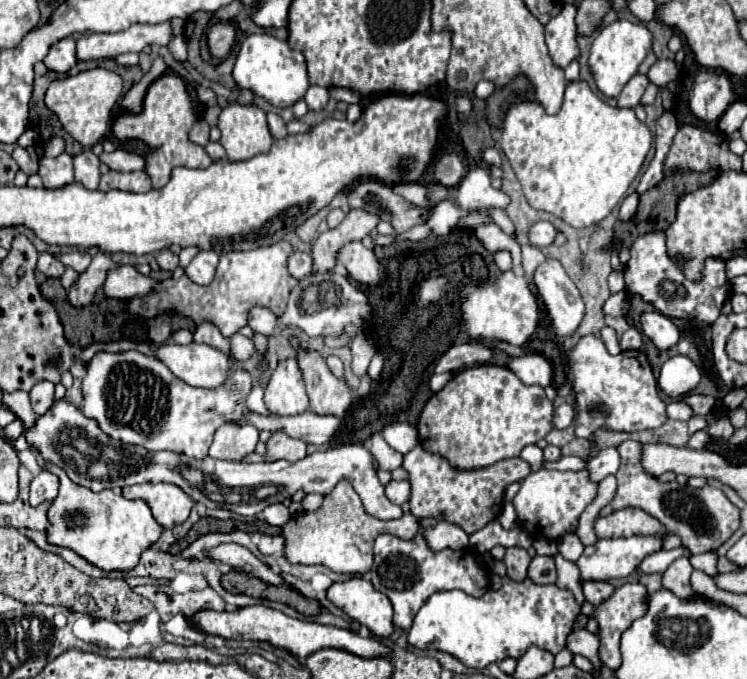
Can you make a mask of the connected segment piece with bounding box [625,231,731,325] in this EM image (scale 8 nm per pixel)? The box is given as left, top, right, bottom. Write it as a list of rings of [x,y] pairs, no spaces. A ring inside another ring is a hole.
[[[651,231],[637,237],[631,245],[631,259],[625,265],[625,283],[629,293],[641,295],[647,303],[651,303],[665,317],[677,319],[699,319],[703,323],[713,325],[721,313],[723,301],[729,297],[729,283],[725,277],[725,263],[721,259],[707,259],[703,263],[701,279],[689,281],[685,273],[669,259],[665,247],[665,233]]]

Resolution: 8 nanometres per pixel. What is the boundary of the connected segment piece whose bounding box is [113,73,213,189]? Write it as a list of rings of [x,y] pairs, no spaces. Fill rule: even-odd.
[[[165,73],[157,81],[153,81],[147,89],[147,95],[143,99],[141,113],[121,113],[113,125],[113,133],[122,142],[128,140],[140,140],[147,146],[148,152],[145,158],[145,173],[153,181],[153,189],[161,189],[175,167],[197,167],[205,169],[211,165],[211,157],[205,153],[201,145],[195,145],[189,141],[189,131],[193,123],[197,121],[197,113],[193,109],[191,97],[187,93],[187,85],[179,75]],[[163,143],[163,145],[161,145]],[[159,145],[159,147],[157,147]]]

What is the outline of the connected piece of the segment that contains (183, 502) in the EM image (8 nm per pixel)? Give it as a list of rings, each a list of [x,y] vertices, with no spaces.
[[[171,483],[131,485],[123,487],[123,495],[127,499],[143,499],[151,507],[157,523],[165,529],[183,523],[193,507],[193,499],[183,489]]]

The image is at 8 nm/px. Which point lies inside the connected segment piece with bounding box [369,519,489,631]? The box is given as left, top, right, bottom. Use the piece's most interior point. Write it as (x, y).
(408, 572)

